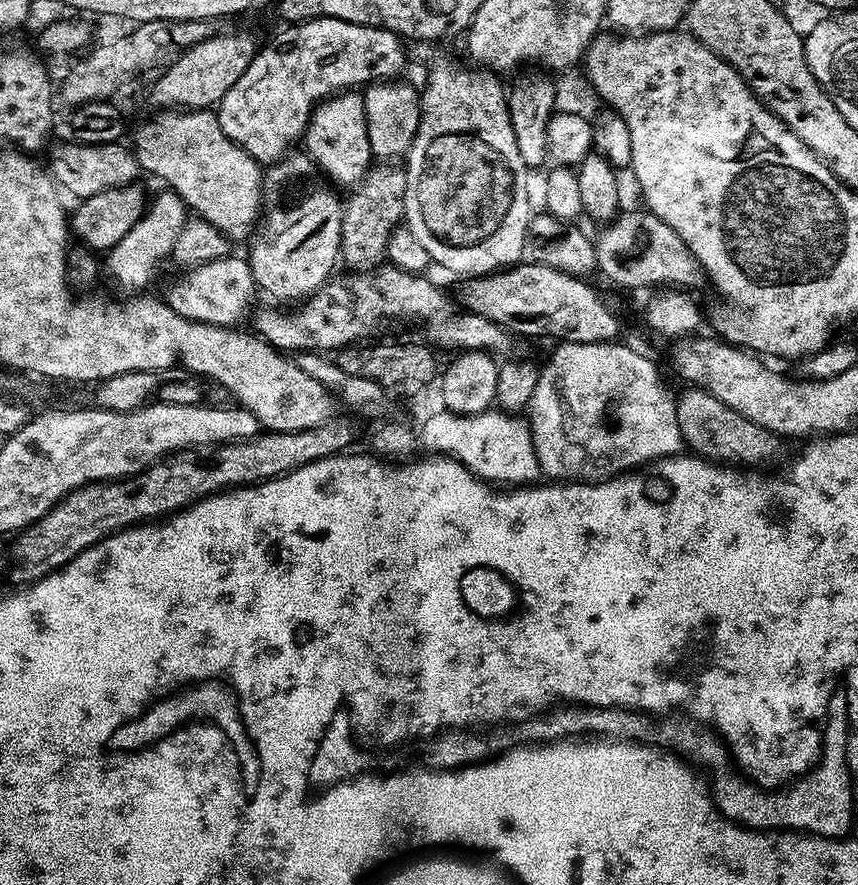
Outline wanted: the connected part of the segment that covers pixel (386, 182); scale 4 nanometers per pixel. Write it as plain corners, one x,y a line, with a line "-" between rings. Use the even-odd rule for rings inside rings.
376,162
364,174
361,183
355,185
352,197
347,197
344,205
344,225
340,243
340,260
348,270
371,270
385,259
388,251
388,239
404,218
406,202
406,174
404,168
396,162

